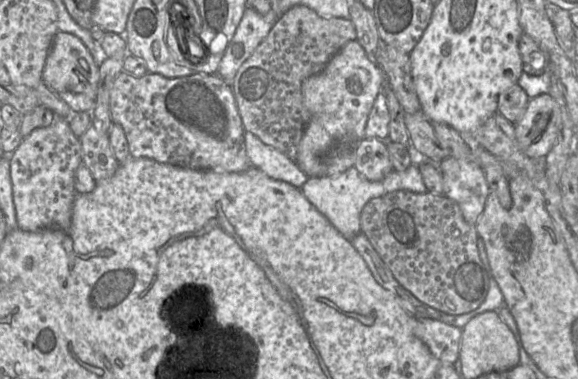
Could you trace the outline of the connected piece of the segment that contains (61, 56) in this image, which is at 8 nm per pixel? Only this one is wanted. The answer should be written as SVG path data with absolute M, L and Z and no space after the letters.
M57 31L45 61L42 81L57 93L83 93L95 100L99 82L99 66L83 42L75 35Z

